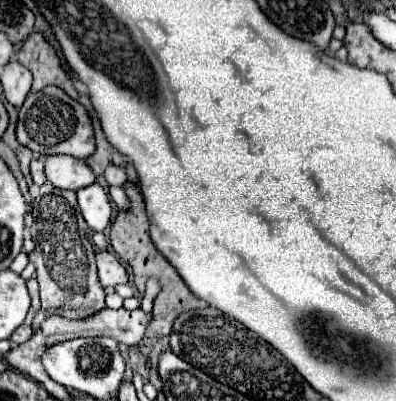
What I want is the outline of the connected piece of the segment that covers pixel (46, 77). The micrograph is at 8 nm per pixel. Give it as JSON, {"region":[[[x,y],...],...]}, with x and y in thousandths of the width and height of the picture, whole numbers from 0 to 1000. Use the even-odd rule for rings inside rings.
{"region":[[[101,80],[81,85],[56,110],[56,120],[40,130],[40,145],[86,190],[81,229],[96,229],[96,224],[106,224],[121,209],[141,209],[167,234],[177,234],[182,244],[197,244],[197,229],[182,214],[182,185],[157,160],[152,130],[136,115],[126,115]]]}

